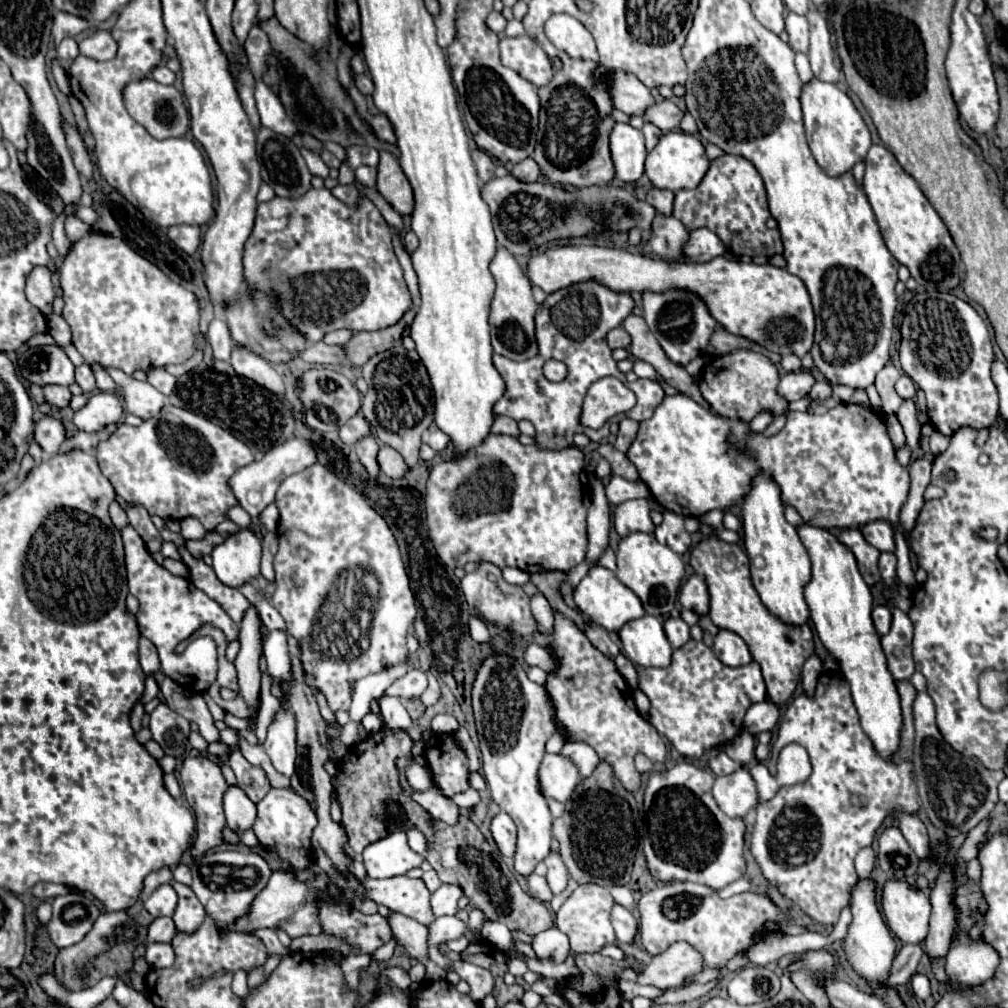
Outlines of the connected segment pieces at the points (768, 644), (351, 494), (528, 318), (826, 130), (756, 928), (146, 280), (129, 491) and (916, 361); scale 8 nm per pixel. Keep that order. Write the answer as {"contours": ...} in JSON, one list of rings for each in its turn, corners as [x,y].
{"contours":[[[[717,537],[703,539],[691,549],[691,567],[705,579],[711,595],[709,617],[719,629],[729,629],[737,633],[749,647],[753,659],[761,665],[763,679],[767,685],[767,695],[773,703],[781,705],[791,699],[793,691],[801,679],[803,663],[813,655],[813,635],[809,625],[789,627],[783,625],[775,615],[771,615],[761,603],[757,591],[751,585],[749,557],[741,545],[729,545]]],[[[315,463],[313,467],[307,467],[305,471],[299,471],[291,477],[287,477],[279,491],[277,491],[277,497],[275,497],[275,505],[279,509],[279,525],[277,525],[277,535],[279,535],[279,551],[275,555],[275,583],[277,583],[277,589],[271,597],[271,605],[281,613],[281,617],[285,619],[287,623],[287,631],[299,641],[299,647],[301,647],[301,665],[303,665],[303,671],[305,671],[305,683],[309,683],[311,691],[317,695],[319,691],[325,695],[327,699],[327,705],[329,709],[335,713],[335,711],[349,711],[351,707],[351,683],[371,675],[371,673],[379,673],[383,669],[389,669],[393,665],[399,665],[407,659],[407,629],[413,625],[415,621],[415,615],[417,615],[417,605],[415,605],[415,595],[409,587],[409,577],[407,577],[407,571],[405,571],[405,565],[401,561],[401,555],[399,555],[399,547],[397,547],[397,541],[391,533],[391,529],[387,527],[385,519],[373,511],[365,497],[361,493],[357,493],[351,485],[347,485],[345,481],[337,479],[327,467]]],[[[497,247],[497,253],[491,261],[491,273],[497,281],[497,289],[495,289],[495,295],[491,301],[491,313],[489,313],[493,351],[513,361],[529,359],[537,353],[535,325],[533,325],[537,303],[533,301],[533,295],[531,295],[531,281],[527,273],[521,269],[521,265],[517,263],[515,255],[509,253],[505,247]]],[[[813,79],[803,87],[801,107],[803,107],[805,135],[809,149],[815,161],[829,177],[839,177],[843,173],[849,173],[857,163],[865,159],[871,147],[871,133],[861,113],[857,111],[857,107],[853,105],[851,97],[845,91],[841,91],[833,83],[823,83]]],[[[671,881],[643,893],[637,909],[641,915],[641,945],[651,955],[661,953],[673,941],[687,941],[703,953],[705,967],[723,967],[731,957],[743,953],[749,947],[751,937],[761,933],[769,919],[787,921],[785,913],[767,897],[757,893],[741,893],[729,899],[719,899],[711,887],[691,881]]],[[[91,231],[73,243],[61,265],[59,283],[65,301],[63,317],[71,327],[73,345],[89,365],[115,367],[133,375],[137,369],[185,363],[197,351],[197,297],[173,283],[123,239]]],[[[165,405],[159,415],[139,427],[119,425],[117,431],[97,445],[97,463],[115,491],[127,503],[143,505],[149,515],[163,519],[197,517],[207,531],[225,519],[225,511],[235,505],[229,477],[253,461],[248,445],[219,425],[193,411]]],[[[919,291],[913,295],[913,299],[905,305],[905,319],[901,325],[901,367],[903,371],[917,383],[919,389],[927,395],[927,415],[935,431],[951,437],[953,431],[961,427],[973,427],[973,429],[987,429],[997,421],[997,409],[999,409],[999,395],[997,387],[991,377],[991,365],[993,365],[993,343],[989,337],[989,331],[979,317],[979,313],[963,299],[943,293],[943,291]]]]}

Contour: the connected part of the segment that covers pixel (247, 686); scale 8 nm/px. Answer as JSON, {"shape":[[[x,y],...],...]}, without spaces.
{"shape":[[[251,605],[239,625],[241,649],[235,659],[235,669],[239,677],[237,695],[245,699],[251,711],[259,711],[259,691],[261,691],[261,669],[259,659],[263,655],[263,621],[255,605]]]}

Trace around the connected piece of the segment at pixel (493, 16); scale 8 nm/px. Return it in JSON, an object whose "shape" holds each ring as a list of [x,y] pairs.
{"shape":[[[491,11],[491,13],[489,13],[489,17],[487,17],[487,27],[489,27],[491,31],[503,33],[505,25],[507,25],[507,21],[505,21],[505,17],[503,17],[501,13],[497,13],[497,11]]]}

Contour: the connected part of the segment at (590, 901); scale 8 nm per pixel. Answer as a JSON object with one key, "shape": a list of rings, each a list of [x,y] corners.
{"shape":[[[585,883],[585,885],[579,885],[571,893],[571,897],[563,903],[563,907],[557,911],[555,925],[569,937],[571,949],[575,953],[595,953],[605,943],[615,943],[615,933],[609,921],[611,907],[613,907],[613,897],[605,887],[595,883]]]}

